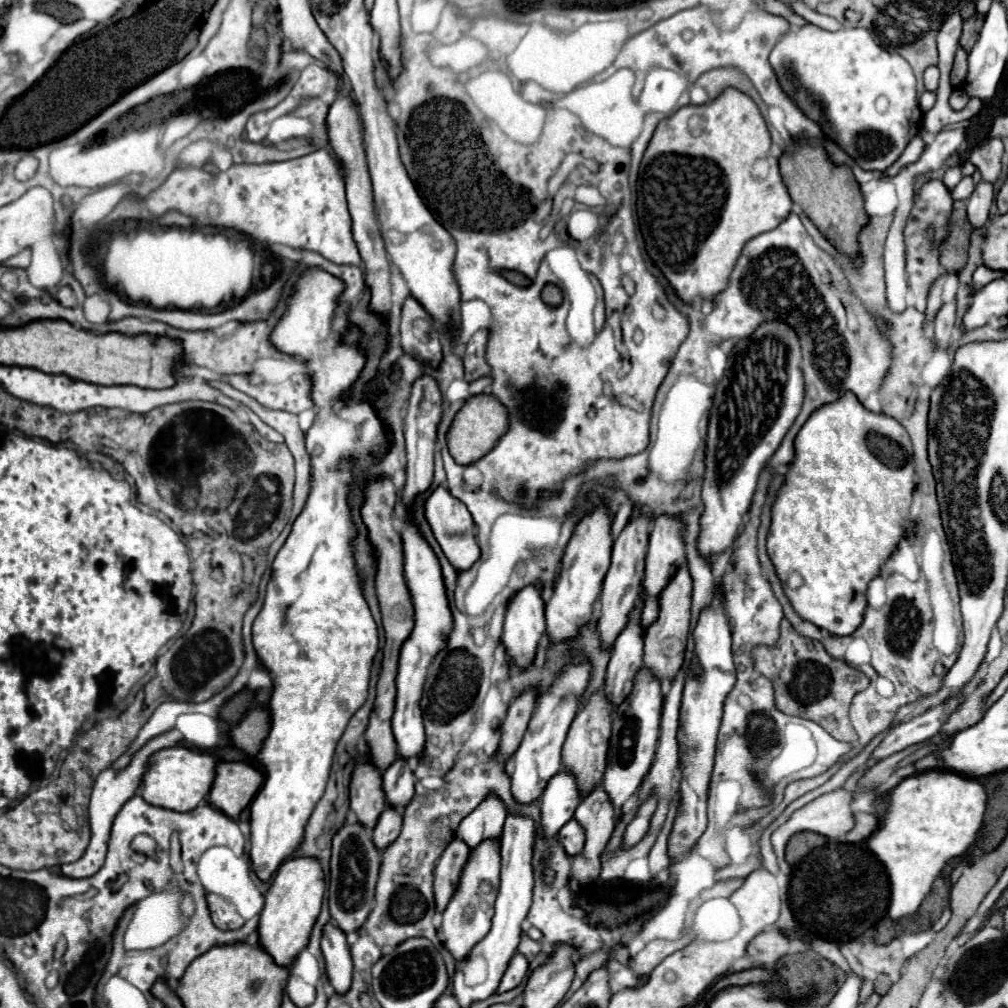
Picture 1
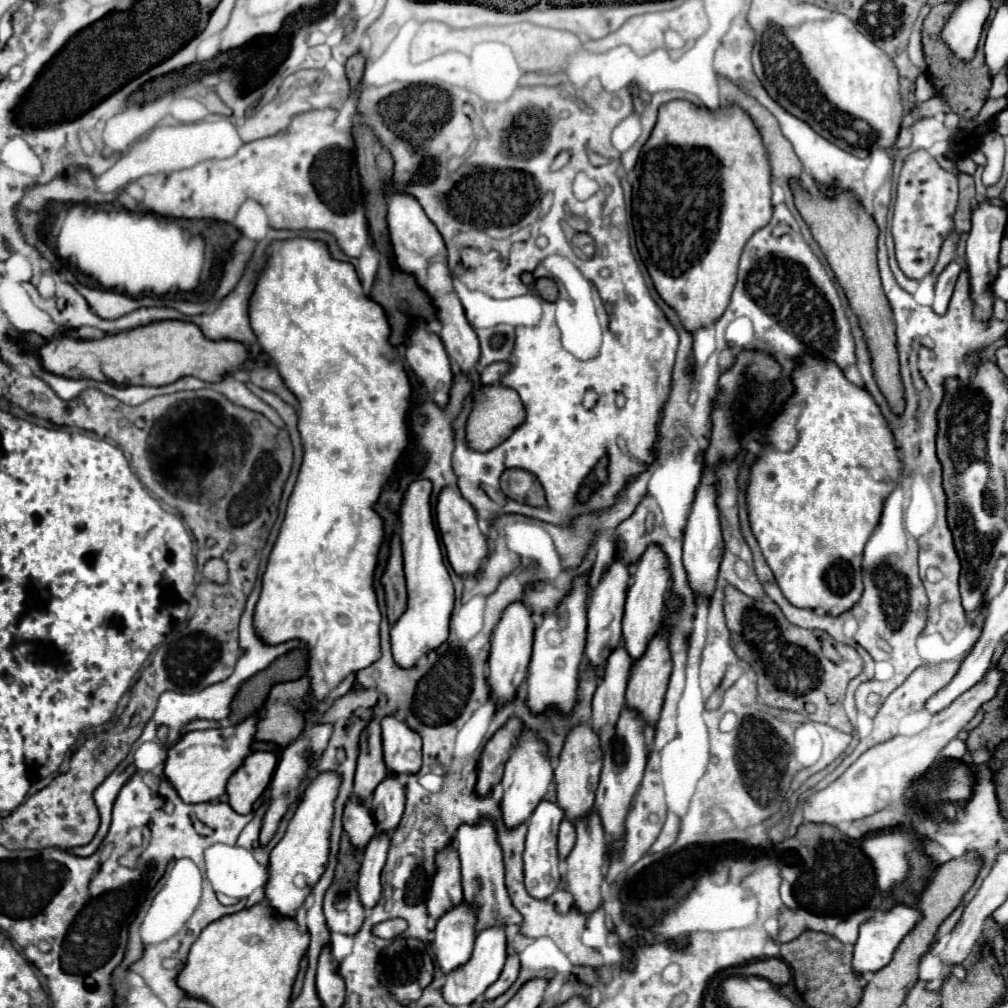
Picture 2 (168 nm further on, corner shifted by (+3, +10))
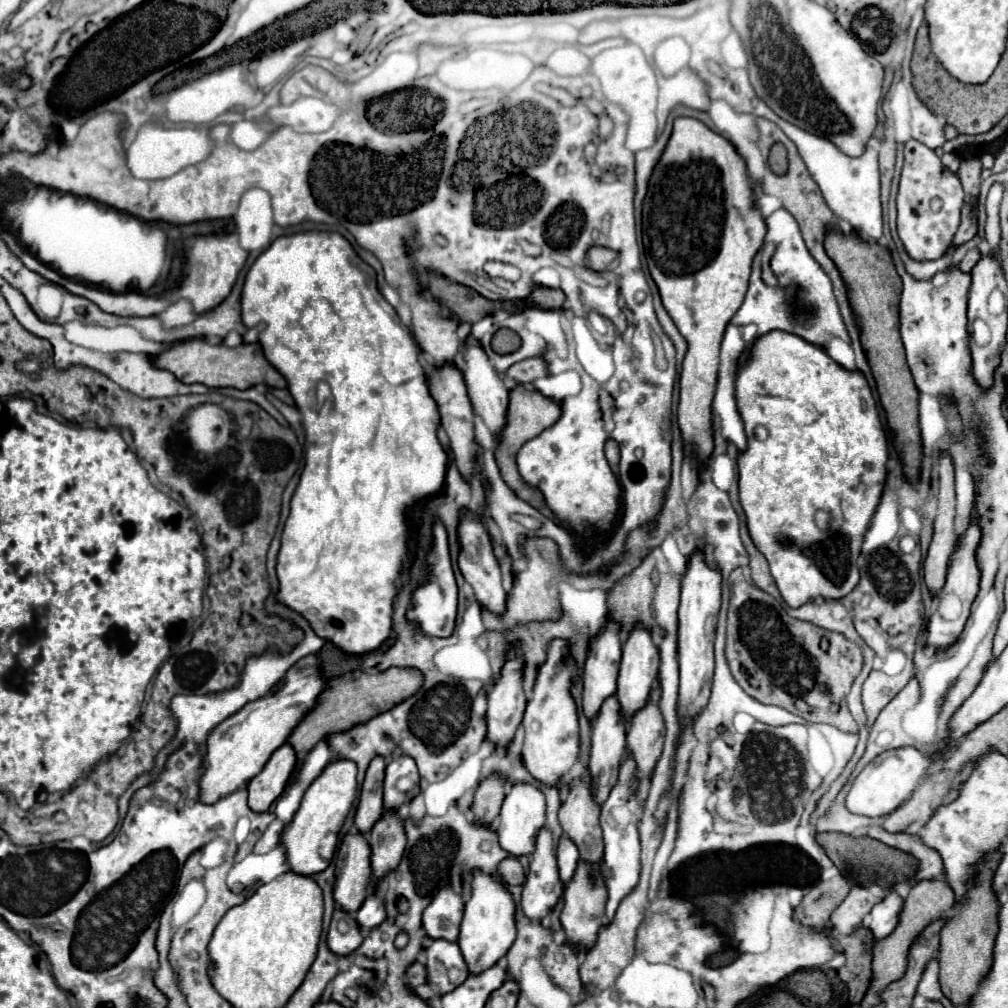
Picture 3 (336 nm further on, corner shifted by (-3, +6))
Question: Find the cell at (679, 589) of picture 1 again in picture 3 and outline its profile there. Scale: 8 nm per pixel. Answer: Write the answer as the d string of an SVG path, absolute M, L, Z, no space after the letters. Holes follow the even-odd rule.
M656 679L652 685L652 693L648 703L638 709L628 725L626 749L634 755L638 763L638 777L646 777L652 773L664 743L664 717L660 713L660 681Z

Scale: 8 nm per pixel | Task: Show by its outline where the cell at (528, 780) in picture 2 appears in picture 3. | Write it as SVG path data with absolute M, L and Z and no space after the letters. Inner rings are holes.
M514 783L502 803L502 811L500 811L500 819L498 819L498 839L500 839L500 847L506 849L510 855L530 855L534 851L534 841L536 835L540 831L540 827L546 821L546 797L544 793L530 785L530 783Z

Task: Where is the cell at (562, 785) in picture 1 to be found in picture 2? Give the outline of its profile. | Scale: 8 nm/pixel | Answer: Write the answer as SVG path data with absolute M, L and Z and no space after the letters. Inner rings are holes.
M542 801L532 817L528 819L528 835L526 835L526 849L524 849L524 885L526 891L534 899L548 899L560 885L560 869L558 869L558 851L556 851L556 837L558 837L558 825L564 819L562 809L558 809L556 803Z

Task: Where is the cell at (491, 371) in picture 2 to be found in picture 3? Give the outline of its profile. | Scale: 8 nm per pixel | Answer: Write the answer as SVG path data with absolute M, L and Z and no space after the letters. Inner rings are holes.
M532 357L532 359L524 359L518 361L516 365L512 365L512 369L508 369L508 373L504 373L508 379L514 379L516 383L530 383L538 377L546 377L546 363L542 361L542 357Z

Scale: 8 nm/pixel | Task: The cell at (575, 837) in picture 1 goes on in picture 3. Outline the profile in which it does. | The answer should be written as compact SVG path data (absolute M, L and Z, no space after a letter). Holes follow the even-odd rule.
M562 835L558 841L558 873L564 883L568 883L572 879L578 859L580 859L580 853L578 853L574 841L570 837Z

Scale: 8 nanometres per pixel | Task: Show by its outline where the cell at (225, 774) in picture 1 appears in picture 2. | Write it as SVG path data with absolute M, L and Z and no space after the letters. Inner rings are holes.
M256 751L246 757L244 765L230 777L228 781L228 797L230 805L236 813L250 813L254 801L264 793L268 787L278 757L268 751Z

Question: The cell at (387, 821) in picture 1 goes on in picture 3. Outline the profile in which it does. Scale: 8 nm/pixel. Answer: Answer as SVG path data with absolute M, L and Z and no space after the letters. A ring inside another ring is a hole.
M376 885L374 891L362 903L362 907L356 911L356 921L364 931L368 931L368 929L378 927L384 919L386 919L386 907L380 897L380 887Z

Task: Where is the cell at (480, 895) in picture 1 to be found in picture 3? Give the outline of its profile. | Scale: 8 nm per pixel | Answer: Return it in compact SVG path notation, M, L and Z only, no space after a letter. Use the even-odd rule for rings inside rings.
M436 939L428 949L428 981L440 987L440 993L448 993L462 985L468 977L468 965L456 941Z

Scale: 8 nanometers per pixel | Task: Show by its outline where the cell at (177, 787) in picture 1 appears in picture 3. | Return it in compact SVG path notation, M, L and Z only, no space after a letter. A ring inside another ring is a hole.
M316 655L302 657L286 673L284 685L266 697L260 697L244 705L238 713L222 721L206 741L206 755L202 757L202 775L198 799L206 805L216 803L220 797L226 797L246 785L254 775L262 771L270 755L286 741L298 721L316 705L320 691L324 691L324 681L320 677L320 663Z

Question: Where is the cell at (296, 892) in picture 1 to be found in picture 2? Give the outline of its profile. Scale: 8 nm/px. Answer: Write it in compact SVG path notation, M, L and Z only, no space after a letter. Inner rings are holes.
M334 771L318 773L318 777L306 787L292 819L288 821L286 833L280 843L270 851L270 877L266 883L266 901L268 905L284 917L294 917L300 905L304 903L308 891L322 877L328 863L330 849L330 829L334 817L334 801L338 797L342 777Z

